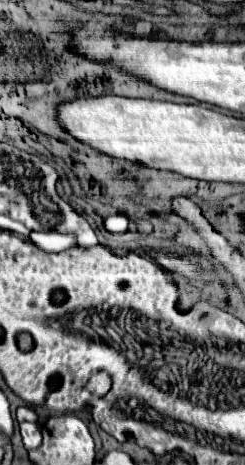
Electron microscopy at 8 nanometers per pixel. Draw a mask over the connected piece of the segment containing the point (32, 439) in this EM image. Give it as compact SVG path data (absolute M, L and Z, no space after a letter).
M22 422L21 437L23 437L25 449L37 449L37 447L42 443L40 425L36 422Z

